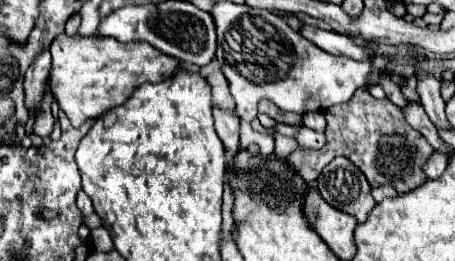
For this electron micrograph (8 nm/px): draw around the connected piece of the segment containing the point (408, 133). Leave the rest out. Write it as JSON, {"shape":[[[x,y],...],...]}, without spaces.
{"shape":[[[358,89],[350,101],[330,107],[326,111],[326,121],[326,145],[322,149],[296,149],[286,159],[304,181],[316,181],[324,165],[338,155],[348,157],[366,175],[372,187],[390,185],[398,193],[406,193],[426,181],[424,165],[434,149],[430,149],[430,143],[406,123],[402,111],[388,99],[380,101],[368,91]]]}

